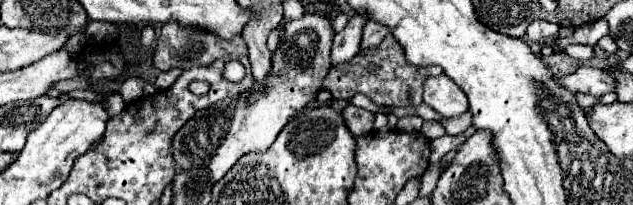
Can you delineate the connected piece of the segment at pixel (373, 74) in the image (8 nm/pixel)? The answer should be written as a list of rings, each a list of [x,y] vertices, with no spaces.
[[[388,34],[380,46],[376,46],[374,50],[368,50],[366,54],[358,54],[354,60],[340,64],[340,66],[332,66],[324,86],[326,90],[332,92],[332,96],[338,98],[352,98],[354,94],[364,94],[368,98],[380,98],[384,102],[376,102],[376,104],[384,104],[384,106],[420,106],[422,104],[422,88],[424,82],[430,76],[440,76],[442,70],[432,66],[432,68],[416,68],[412,64],[408,64],[408,60],[404,58],[404,52],[400,48],[400,44]]]

